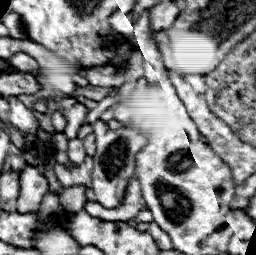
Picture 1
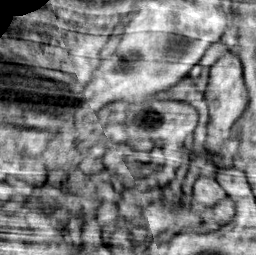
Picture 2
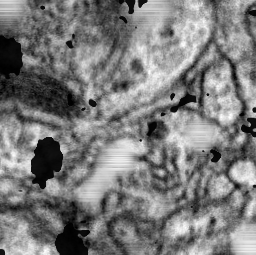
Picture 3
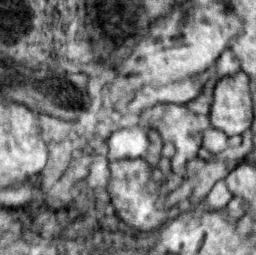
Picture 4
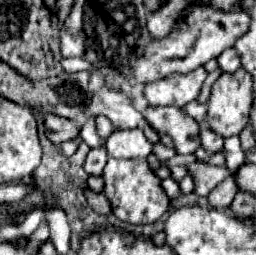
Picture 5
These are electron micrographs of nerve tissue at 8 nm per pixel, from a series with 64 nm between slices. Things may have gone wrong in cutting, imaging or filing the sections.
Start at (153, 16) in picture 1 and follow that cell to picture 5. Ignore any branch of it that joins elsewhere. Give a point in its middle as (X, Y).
(59, 129)

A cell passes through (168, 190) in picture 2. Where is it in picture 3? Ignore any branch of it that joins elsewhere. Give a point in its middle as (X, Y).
(191, 190)

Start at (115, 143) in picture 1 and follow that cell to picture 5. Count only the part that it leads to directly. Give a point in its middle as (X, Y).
(186, 132)

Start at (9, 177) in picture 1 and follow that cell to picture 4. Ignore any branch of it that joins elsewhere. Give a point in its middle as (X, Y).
(238, 207)

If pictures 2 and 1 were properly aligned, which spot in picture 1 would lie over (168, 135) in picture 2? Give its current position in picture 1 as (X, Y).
(94, 171)

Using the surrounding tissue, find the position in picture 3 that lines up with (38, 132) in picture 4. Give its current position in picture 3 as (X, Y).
(28, 139)

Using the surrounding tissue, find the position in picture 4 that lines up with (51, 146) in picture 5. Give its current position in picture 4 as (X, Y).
(56, 146)

